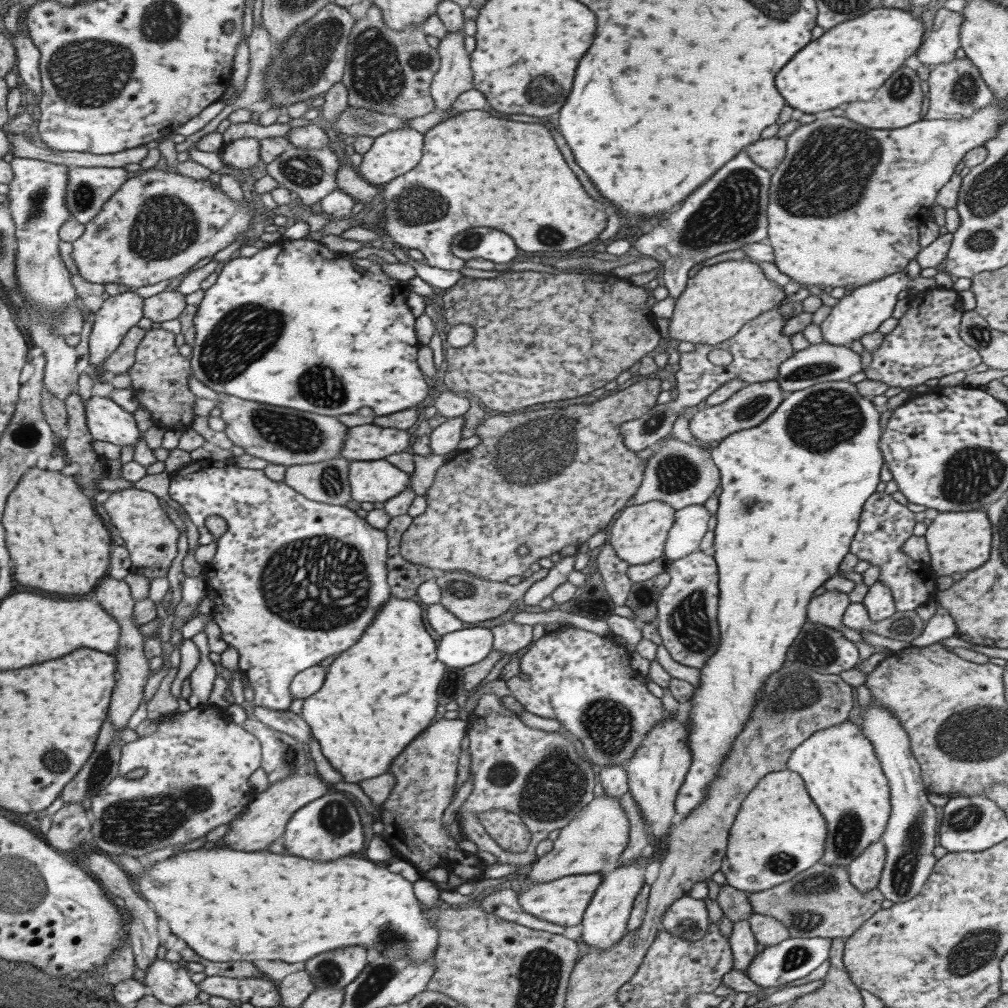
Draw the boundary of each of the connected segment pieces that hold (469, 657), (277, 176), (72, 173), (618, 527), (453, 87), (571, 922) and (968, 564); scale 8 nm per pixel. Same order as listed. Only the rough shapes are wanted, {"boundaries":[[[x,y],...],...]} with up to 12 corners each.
{"boundaries":[[[462,628],[439,638],[436,659],[465,668],[488,656],[492,632]],[[291,143],[264,173],[309,206],[336,188],[338,158]],[[69,167],[65,205],[85,224],[127,181],[123,167]],[[659,500],[623,508],[609,545],[631,566],[663,554],[673,508]],[[464,24],[445,33],[430,82],[434,108],[443,114],[472,88]],[[601,873],[562,876],[515,894],[523,913],[581,923]],[[938,512],[924,539],[933,576],[990,555],[985,513]]]}

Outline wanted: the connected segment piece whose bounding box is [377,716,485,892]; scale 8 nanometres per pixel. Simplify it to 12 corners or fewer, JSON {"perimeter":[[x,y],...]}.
{"perimeter":[[439,716],[393,759],[380,836],[441,892],[481,880],[454,796],[465,718]]}

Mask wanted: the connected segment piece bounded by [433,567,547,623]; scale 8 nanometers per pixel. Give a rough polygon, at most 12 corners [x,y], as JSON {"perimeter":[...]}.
{"perimeter":[[541,567],[523,580],[493,582],[465,571],[433,578],[441,606],[466,623],[507,612]]}

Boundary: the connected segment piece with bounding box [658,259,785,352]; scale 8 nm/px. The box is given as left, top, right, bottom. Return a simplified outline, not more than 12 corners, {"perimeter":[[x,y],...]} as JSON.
{"perimeter":[[747,259],[701,267],[674,300],[667,339],[713,347],[778,306]]}

